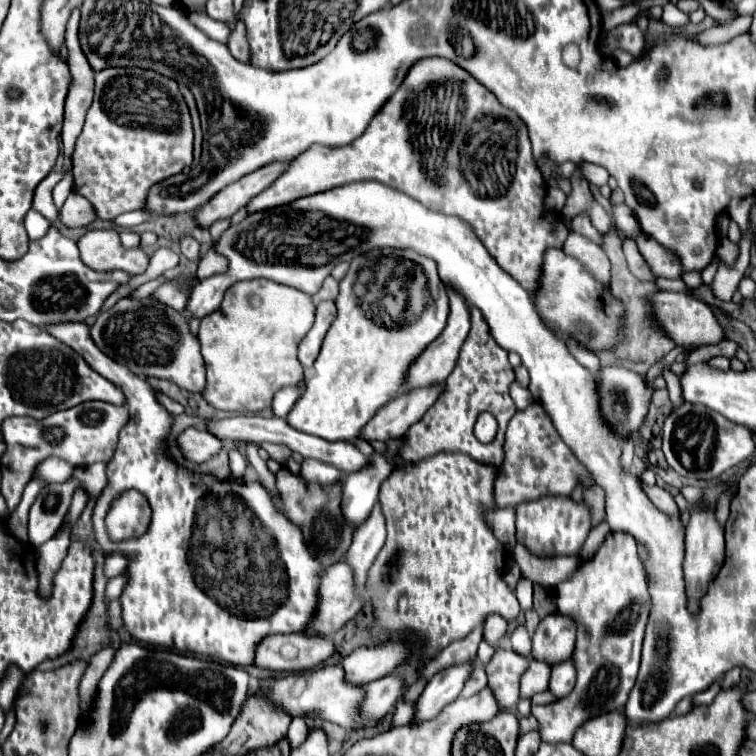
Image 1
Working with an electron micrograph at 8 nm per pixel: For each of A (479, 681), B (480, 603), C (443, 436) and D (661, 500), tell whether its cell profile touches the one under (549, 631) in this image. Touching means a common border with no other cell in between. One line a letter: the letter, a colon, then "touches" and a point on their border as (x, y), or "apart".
A: apart
B: apart
C: apart
D: apart

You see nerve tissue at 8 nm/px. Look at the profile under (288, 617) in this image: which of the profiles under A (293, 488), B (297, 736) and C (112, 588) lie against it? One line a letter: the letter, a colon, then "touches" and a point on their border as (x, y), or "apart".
A: touches (302, 536)
B: apart
C: touches (125, 585)

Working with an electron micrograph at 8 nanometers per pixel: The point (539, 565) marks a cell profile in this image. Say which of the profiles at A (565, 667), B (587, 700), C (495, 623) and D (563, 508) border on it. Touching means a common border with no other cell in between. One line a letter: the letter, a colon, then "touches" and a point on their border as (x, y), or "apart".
A: apart
B: touches (570, 575)
C: apart
D: touches (543, 556)

